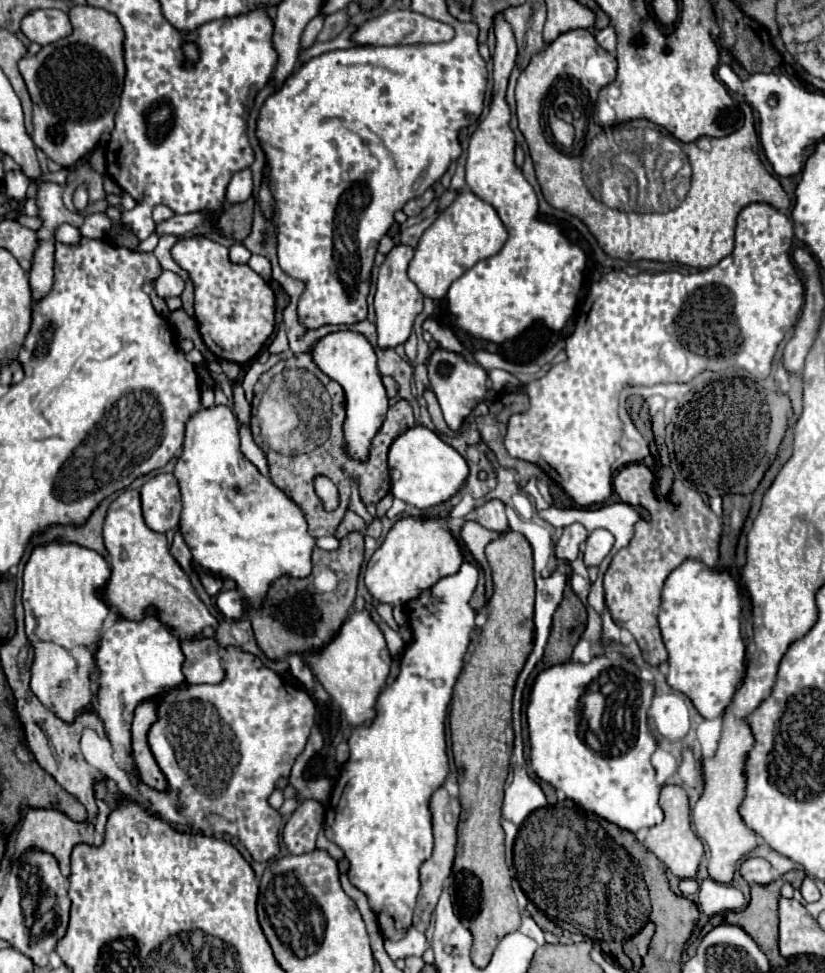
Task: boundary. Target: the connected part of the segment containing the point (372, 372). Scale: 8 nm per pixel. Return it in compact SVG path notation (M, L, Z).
M356 331L330 333L312 349L312 357L322 373L338 381L346 395L346 419L344 419L344 449L354 461L366 461L370 455L370 441L376 437L378 429L388 411L388 397L382 385L382 377L376 367L376 353L372 345Z

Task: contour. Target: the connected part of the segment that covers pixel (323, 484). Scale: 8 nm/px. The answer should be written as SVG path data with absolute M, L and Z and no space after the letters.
M318 475L318 499L322 501L322 507L328 513L340 505L338 487L328 477L322 477L322 475Z

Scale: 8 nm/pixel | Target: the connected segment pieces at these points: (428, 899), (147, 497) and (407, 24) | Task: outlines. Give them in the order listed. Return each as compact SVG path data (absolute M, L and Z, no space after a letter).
M440 787L430 801L430 811L432 811L432 825L434 825L434 853L432 857L420 867L420 895L418 895L418 903L414 909L414 927L418 931L426 931L430 925L430 917L436 909L438 897L442 893L442 885L446 881L446 877L452 871L452 863L454 863L454 847L456 847L456 827L458 827L458 817L460 817L460 801L452 799L444 787Z
M160 473L144 483L140 489L144 521L152 531L166 533L178 529L180 521L180 489L178 481L170 473Z
M396 9L366 21L352 39L360 45L400 45L440 43L450 41L452 37L454 29L450 25L434 21L412 9Z

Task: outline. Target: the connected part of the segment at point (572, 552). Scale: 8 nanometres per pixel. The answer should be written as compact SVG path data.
M574 523L574 525L568 525L558 543L556 543L556 559L562 559L562 561L574 561L578 557L578 551L580 551L580 545L586 541L588 537L588 531L580 525L580 523Z

